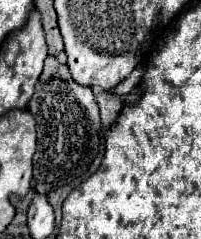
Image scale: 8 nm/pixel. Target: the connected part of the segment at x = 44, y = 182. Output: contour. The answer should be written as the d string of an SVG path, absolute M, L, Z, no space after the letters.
M46 57L44 71L38 79L28 111L34 115L38 125L38 149L34 153L34 187L38 193L48 193L74 181L88 169L88 165L96 157L100 147L98 103L90 87L76 85L66 65L60 65L54 57Z

